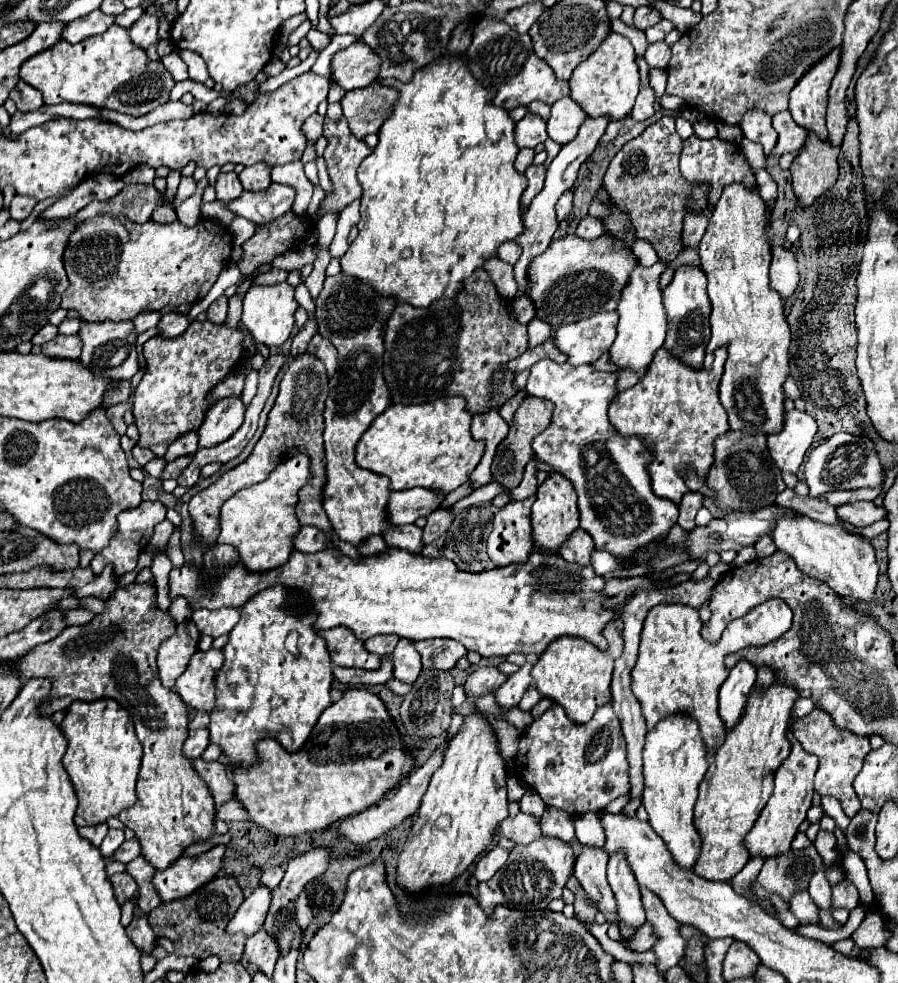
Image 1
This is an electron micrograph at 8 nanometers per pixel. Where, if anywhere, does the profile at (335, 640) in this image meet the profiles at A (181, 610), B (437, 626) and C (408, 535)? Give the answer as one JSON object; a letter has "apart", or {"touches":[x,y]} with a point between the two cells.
{"A":"apart","B":{"touches":[346,627]},"C":"apart"}

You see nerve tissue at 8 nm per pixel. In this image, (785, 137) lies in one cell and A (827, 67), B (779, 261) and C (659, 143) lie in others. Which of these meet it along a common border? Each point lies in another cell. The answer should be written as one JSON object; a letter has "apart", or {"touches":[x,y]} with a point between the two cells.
{"A":{"touches":[796,121]},"B":"apart","C":"apart"}

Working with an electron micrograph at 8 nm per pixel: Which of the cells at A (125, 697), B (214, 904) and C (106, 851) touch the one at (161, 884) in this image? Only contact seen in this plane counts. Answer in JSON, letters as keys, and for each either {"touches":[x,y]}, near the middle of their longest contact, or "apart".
{"A":{"touches":[168,864]},"B":{"touches":[192,892]},"C":"apart"}

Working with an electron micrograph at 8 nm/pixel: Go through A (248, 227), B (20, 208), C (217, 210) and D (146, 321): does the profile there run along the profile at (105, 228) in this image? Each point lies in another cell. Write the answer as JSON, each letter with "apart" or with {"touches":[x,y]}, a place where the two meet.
{"A":{"touches":[232,236]},"B":"apart","C":{"touches":[217,222]},"D":{"touches":[145,311]}}

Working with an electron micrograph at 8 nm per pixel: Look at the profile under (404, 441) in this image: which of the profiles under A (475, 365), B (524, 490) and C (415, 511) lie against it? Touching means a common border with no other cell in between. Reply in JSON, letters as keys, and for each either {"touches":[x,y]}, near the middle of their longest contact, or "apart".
{"A":{"touches":[458,395]},"B":"apart","C":{"touches":[421,487]}}

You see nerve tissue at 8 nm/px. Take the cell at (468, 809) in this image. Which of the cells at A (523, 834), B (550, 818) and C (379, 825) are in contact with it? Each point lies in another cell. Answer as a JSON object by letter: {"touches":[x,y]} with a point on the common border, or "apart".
{"A":{"touches":[499,823]},"B":"apart","C":{"touches":[430,778]}}

